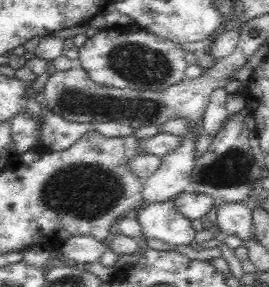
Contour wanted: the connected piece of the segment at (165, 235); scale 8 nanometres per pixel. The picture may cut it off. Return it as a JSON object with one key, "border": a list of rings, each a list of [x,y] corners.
{"border":[[[171,201],[157,202],[137,210],[137,219],[141,223],[141,235],[147,240],[156,238],[175,246],[189,246],[196,231],[187,217],[177,211]]]}

